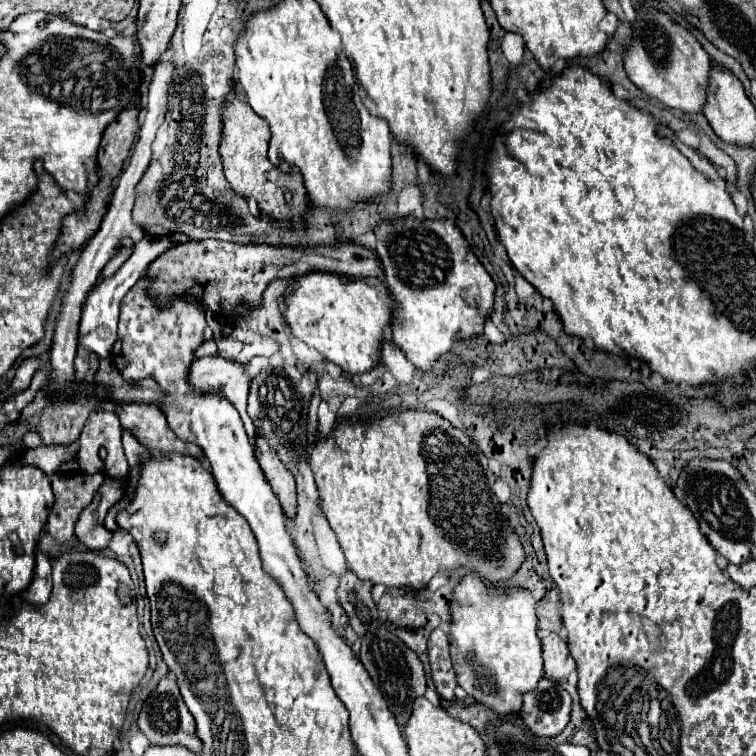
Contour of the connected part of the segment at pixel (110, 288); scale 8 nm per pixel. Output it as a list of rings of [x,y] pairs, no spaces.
[[[144,236],[136,248],[134,254],[110,276],[104,278],[88,296],[86,304],[84,304],[84,312],[82,312],[82,322],[80,322],[80,338],[78,344],[86,346],[88,350],[96,352],[98,358],[108,358],[112,352],[112,346],[116,342],[116,324],[118,324],[118,314],[120,314],[120,300],[124,298],[124,294],[138,282],[138,278],[144,274],[144,270],[152,264],[152,260],[156,260],[160,254],[164,254],[168,248],[176,246],[176,240],[170,236]]]

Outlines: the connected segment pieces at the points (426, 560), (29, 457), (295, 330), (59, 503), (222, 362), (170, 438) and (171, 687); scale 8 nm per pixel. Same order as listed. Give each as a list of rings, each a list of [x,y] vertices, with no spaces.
[[[400,410],[390,416],[378,418],[378,420],[348,420],[348,418],[338,418],[334,428],[326,438],[318,438],[312,444],[310,452],[310,468],[314,472],[314,480],[318,486],[318,494],[322,500],[322,512],[328,518],[332,530],[338,536],[340,548],[346,556],[348,566],[360,580],[370,580],[372,584],[384,584],[386,588],[410,588],[410,590],[422,590],[430,578],[438,572],[438,568],[446,568],[454,572],[456,568],[462,568],[464,572],[476,572],[490,584],[498,584],[502,580],[508,580],[522,564],[524,560],[524,550],[520,544],[520,538],[512,532],[508,518],[500,510],[500,502],[492,492],[492,486],[496,482],[496,476],[488,468],[486,456],[478,450],[478,446],[458,428],[454,428],[448,420],[434,412],[426,410]]]
[[[40,446],[36,450],[28,450],[24,452],[24,458],[20,462],[28,462],[28,464],[38,464],[46,474],[56,472],[60,464],[68,462],[74,458],[72,454],[74,446],[68,448],[54,448],[54,446]]]
[[[308,272],[302,276],[294,276],[296,284],[292,284],[290,294],[286,294],[286,310],[284,320],[292,328],[292,336],[316,348],[326,360],[340,366],[344,374],[360,376],[366,370],[372,370],[380,360],[380,342],[384,340],[382,328],[390,324],[392,318],[392,298],[388,298],[386,286],[376,278],[346,278],[336,276],[332,272]]]
[[[76,472],[72,478],[64,478],[58,474],[52,476],[52,490],[56,502],[46,522],[46,530],[52,538],[56,538],[60,544],[76,542],[72,524],[76,522],[76,516],[80,516],[84,506],[92,502],[92,496],[96,494],[102,482],[102,472]]]
[[[206,356],[194,360],[190,368],[190,384],[196,392],[224,392],[224,396],[236,406],[240,418],[244,422],[246,434],[252,440],[254,424],[252,418],[246,414],[246,398],[250,378],[246,374],[246,366],[236,360],[226,360],[222,356]]]
[[[114,402],[122,428],[130,430],[136,440],[148,450],[180,452],[200,458],[202,452],[196,444],[180,440],[164,420],[164,414],[154,404],[144,402]]]
[[[168,672],[158,682],[158,686],[150,692],[148,700],[144,702],[144,706],[142,706],[140,714],[138,714],[138,728],[150,740],[150,744],[158,744],[158,746],[178,744],[178,746],[186,746],[188,750],[200,754],[200,740],[196,738],[196,730],[194,730],[196,722],[194,722],[192,714],[188,712],[182,696],[180,696],[176,676],[172,672]]]

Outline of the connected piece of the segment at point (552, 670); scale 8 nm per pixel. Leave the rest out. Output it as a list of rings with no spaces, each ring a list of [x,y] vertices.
[[[554,632],[542,638],[542,656],[544,656],[544,676],[550,680],[564,680],[574,668],[574,658],[570,656],[568,644]]]

